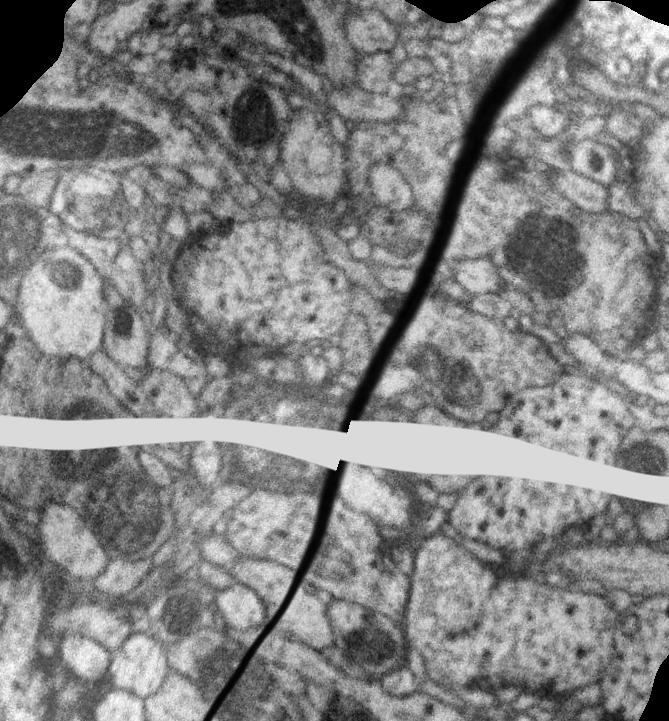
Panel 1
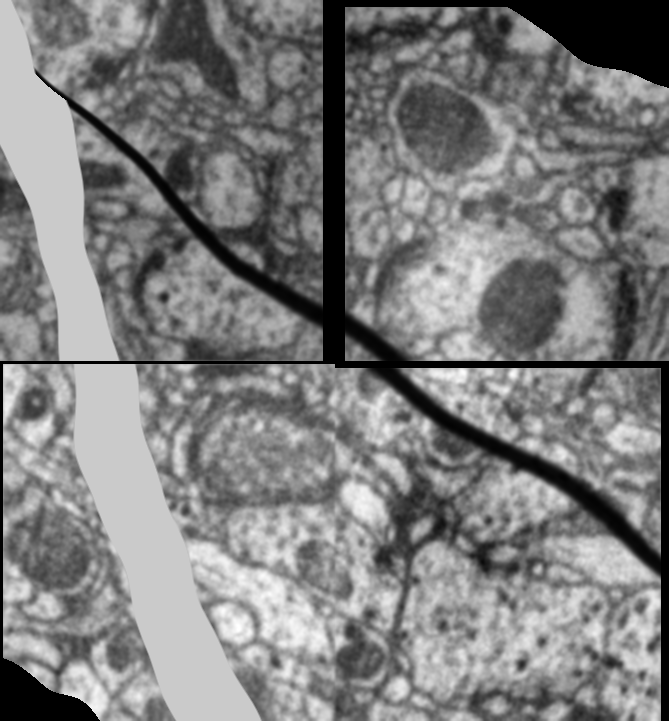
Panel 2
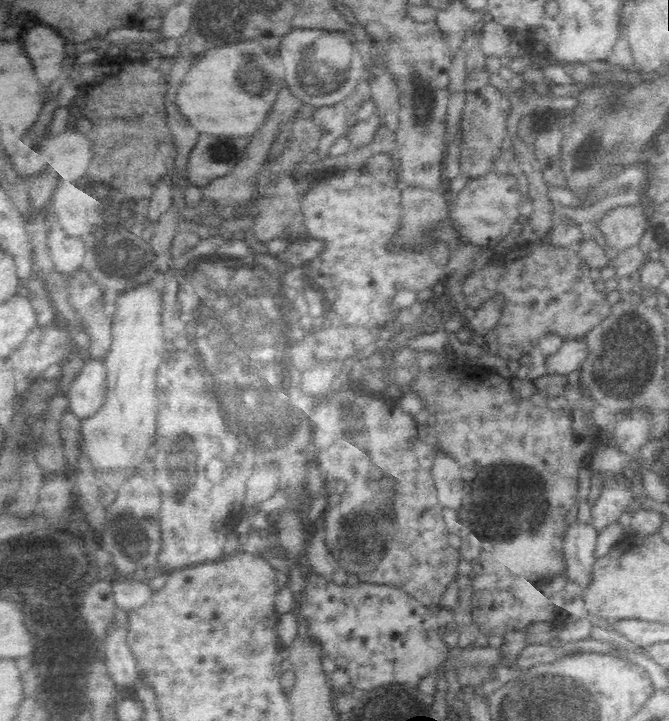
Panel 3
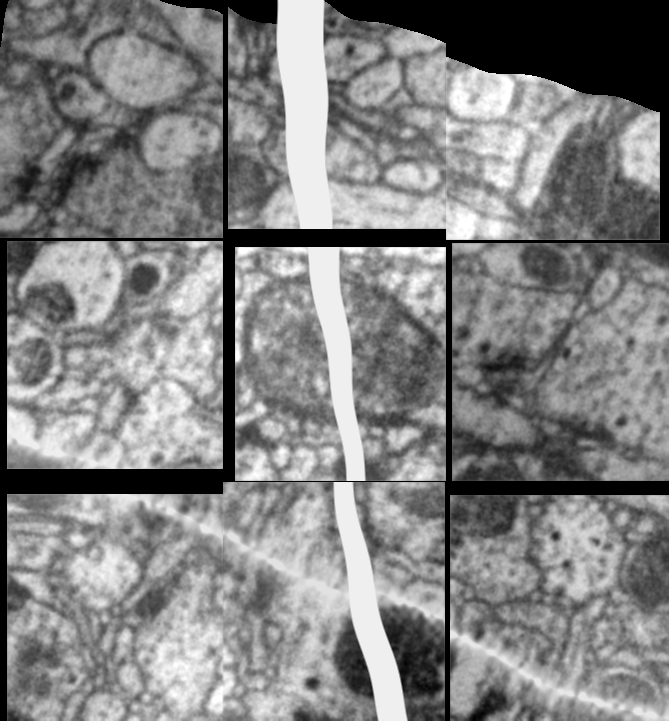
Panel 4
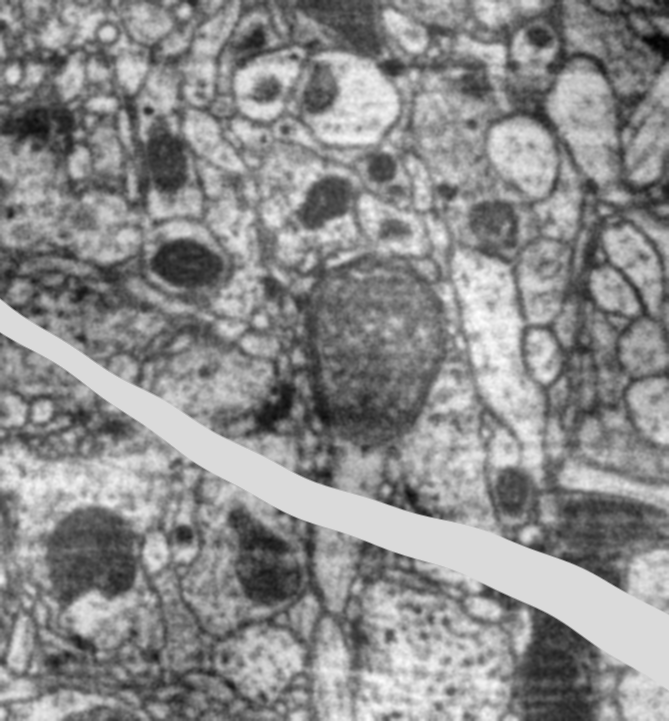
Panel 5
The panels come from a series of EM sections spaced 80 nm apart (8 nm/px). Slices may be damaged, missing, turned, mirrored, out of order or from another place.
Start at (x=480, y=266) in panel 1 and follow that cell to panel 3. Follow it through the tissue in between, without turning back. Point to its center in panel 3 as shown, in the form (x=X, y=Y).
(x=449, y=481)

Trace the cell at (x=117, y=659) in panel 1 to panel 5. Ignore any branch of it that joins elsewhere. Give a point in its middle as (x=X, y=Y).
(x=608, y=288)

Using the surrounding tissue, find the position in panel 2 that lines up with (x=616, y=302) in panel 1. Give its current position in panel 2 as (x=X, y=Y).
(x=590, y=346)

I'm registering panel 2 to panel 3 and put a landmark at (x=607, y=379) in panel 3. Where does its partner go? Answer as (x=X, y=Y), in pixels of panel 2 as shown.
(x=454, y=155)

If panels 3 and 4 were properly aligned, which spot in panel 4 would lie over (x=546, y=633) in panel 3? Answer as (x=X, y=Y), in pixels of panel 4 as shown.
(x=517, y=693)

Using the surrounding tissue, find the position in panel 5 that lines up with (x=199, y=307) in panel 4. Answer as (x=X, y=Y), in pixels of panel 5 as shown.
(x=362, y=223)

